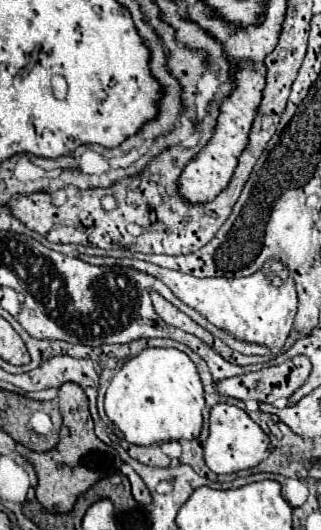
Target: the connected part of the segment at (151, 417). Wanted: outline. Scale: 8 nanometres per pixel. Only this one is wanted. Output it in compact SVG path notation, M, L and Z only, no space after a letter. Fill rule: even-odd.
M146 348L140 355L126 361L108 385L104 399L106 415L122 433L128 443L134 445L156 445L164 441L196 439L202 431L204 411L204 389L190 357L175 348Z

